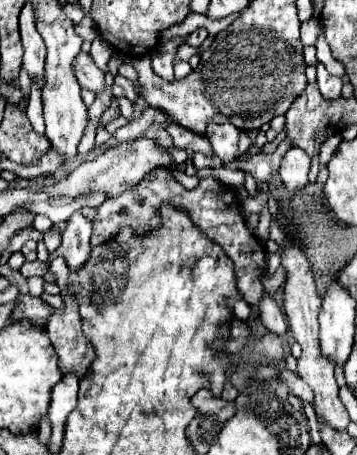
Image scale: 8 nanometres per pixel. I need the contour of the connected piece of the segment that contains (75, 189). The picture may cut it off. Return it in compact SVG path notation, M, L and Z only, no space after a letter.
M138 138L138 140L132 140L132 142L114 144L112 148L104 150L102 154L98 154L94 160L88 160L88 162L80 164L66 178L58 180L56 184L46 186L44 192L48 196L64 196L64 194L78 196L78 194L86 194L90 190L100 190L100 192L106 192L110 198L116 198L124 190L136 186L154 168L170 168L170 170L185 171L185 167L176 164L172 160L172 156L162 146L158 146L154 140L150 140L150 138Z

